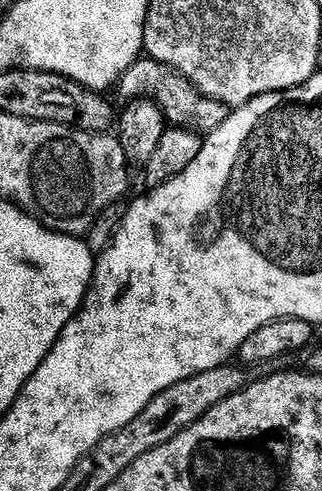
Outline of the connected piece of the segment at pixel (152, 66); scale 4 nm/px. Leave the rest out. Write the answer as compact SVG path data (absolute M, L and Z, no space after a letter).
M138 59L117 82L115 92L125 103L138 98L148 98L161 109L162 115L170 126L178 129L192 129L198 135L208 135L225 122L226 106L198 91L186 77L180 77L175 70L158 61Z

